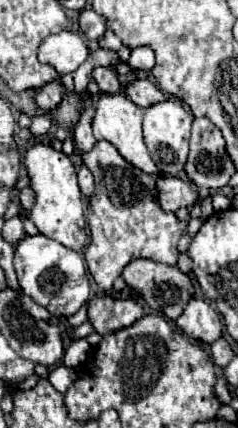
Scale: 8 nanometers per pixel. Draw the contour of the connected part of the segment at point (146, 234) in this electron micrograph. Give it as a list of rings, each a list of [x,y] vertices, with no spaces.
[[[107,140],[97,142],[95,148],[83,156],[83,164],[87,164],[95,176],[95,192],[89,198],[87,216],[91,242],[85,248],[85,260],[99,290],[109,292],[123,268],[137,258],[175,266],[179,256],[177,242],[187,230],[187,222],[179,220],[175,212],[167,212],[159,206],[155,186],[157,174],[147,174],[129,164]]]

